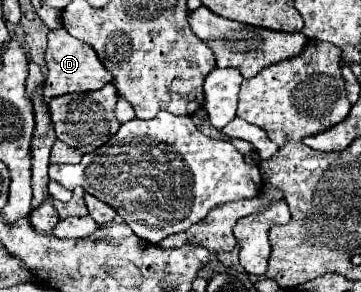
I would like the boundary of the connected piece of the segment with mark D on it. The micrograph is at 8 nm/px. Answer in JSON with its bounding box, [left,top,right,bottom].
[43,27,113,99]

